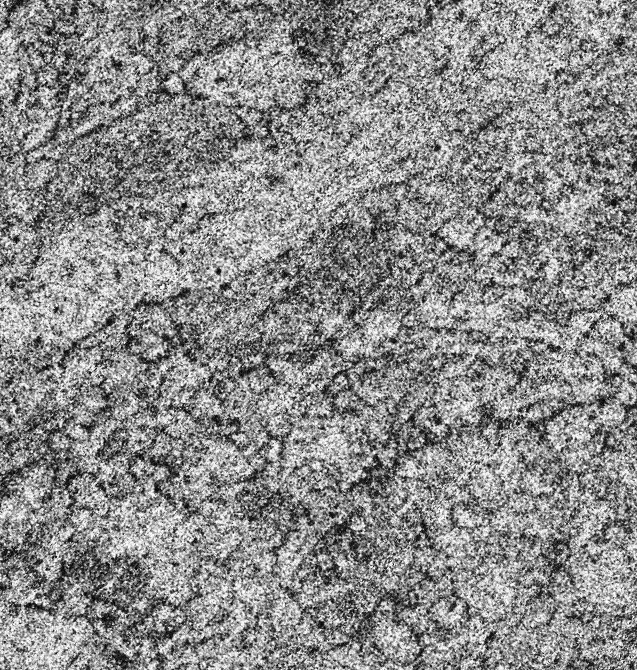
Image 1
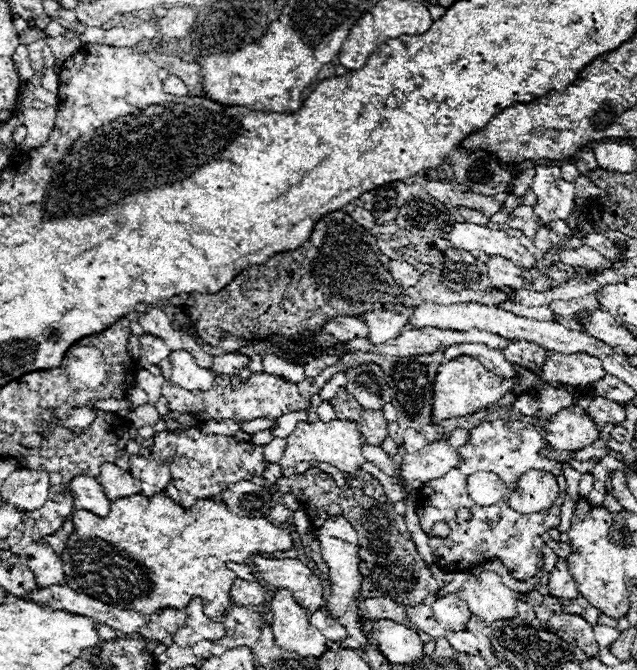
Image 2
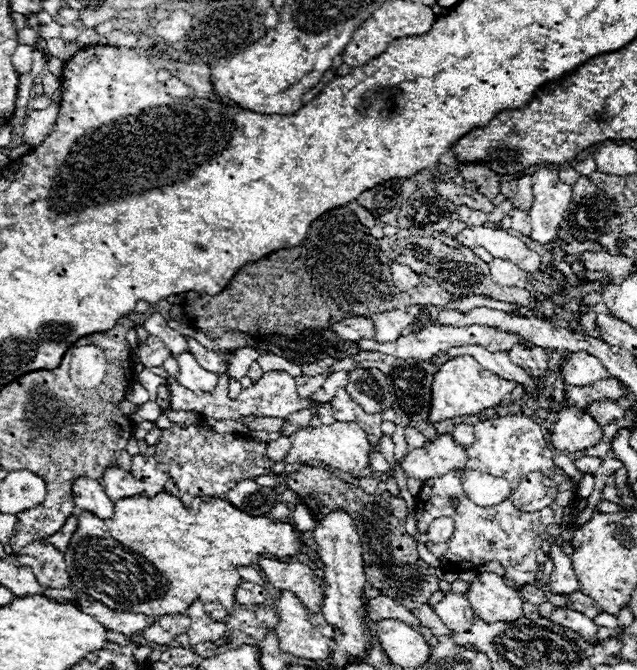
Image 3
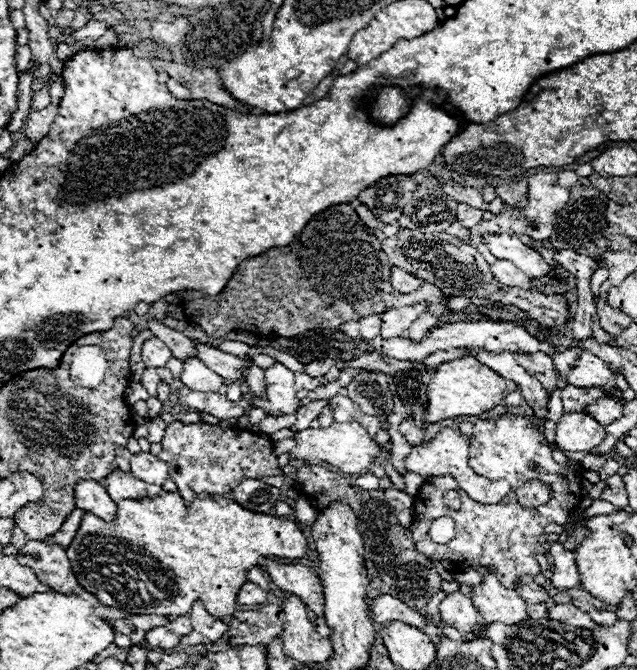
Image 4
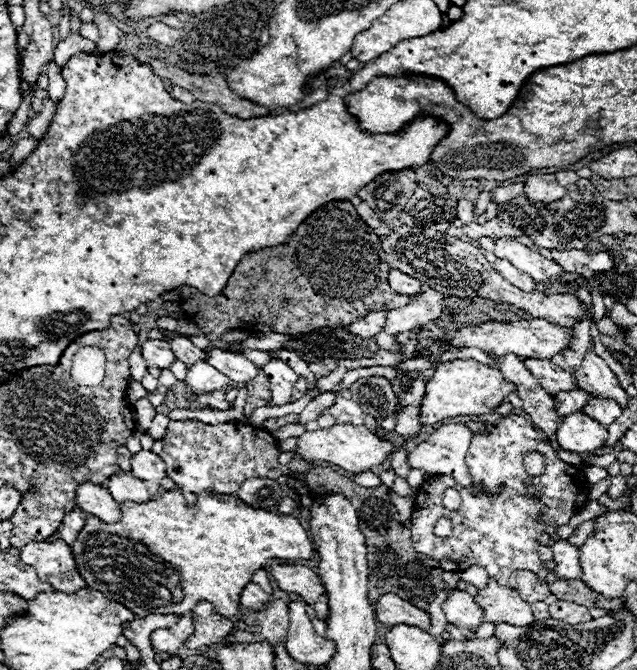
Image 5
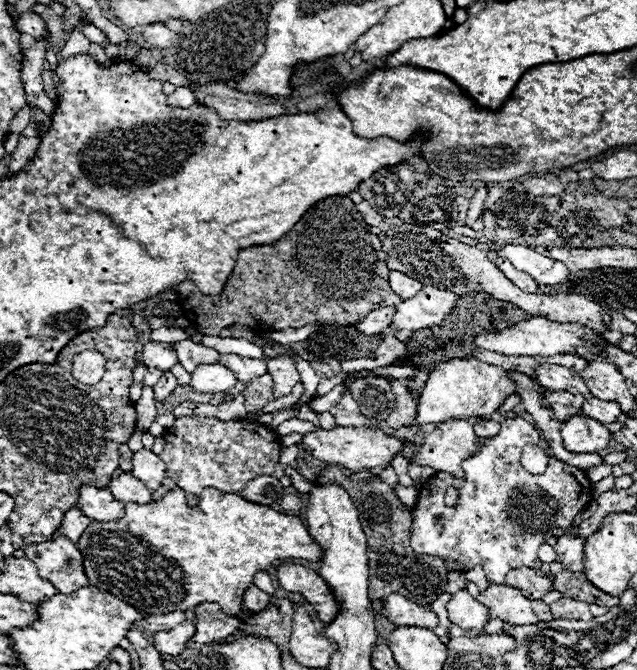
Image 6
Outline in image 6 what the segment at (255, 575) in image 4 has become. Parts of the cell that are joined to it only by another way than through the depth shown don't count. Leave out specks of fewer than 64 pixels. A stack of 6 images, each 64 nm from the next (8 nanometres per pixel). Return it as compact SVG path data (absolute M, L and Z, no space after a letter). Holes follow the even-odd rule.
M266 572L256 574L256 576L254 576L254 584L256 584L260 590L264 590L266 594L274 594L274 584L272 584L270 574L266 574Z

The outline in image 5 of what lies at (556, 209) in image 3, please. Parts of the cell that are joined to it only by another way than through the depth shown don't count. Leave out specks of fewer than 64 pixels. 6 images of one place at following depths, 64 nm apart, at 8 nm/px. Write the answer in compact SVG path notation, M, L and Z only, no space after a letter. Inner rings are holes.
M530 174L524 180L524 194L530 202L556 202L566 196L566 188L558 184L554 174Z

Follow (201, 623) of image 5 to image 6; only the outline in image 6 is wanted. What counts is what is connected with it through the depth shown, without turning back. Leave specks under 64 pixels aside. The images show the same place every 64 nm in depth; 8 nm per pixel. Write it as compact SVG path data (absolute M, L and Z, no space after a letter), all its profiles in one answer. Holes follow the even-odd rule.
M204 602L194 608L194 624L196 624L196 634L188 640L186 644L188 648L200 648L202 644L224 640L236 634L242 622L234 616L224 614L220 604Z

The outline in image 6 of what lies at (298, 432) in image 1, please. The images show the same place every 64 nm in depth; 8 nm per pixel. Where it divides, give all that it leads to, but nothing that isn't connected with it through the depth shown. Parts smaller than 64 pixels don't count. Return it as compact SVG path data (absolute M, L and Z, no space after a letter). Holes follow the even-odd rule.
M336 426L334 430L316 430L316 432L304 434L302 444L304 444L304 450L308 454L312 454L314 458L324 460L324 462L340 464L340 466L344 466L344 468L348 468L350 472L356 474L356 472L362 472L362 470L368 470L368 468L390 464L394 460L394 456L404 450L406 440L388 436L380 428Z

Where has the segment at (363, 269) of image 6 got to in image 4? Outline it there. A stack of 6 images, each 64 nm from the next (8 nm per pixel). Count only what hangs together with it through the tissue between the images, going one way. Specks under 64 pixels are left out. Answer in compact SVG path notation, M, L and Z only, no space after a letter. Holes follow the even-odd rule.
M334 204L322 210L320 214L316 214L292 244L282 248L270 248L260 256L250 256L244 262L240 262L230 282L216 298L202 296L200 292L184 290L182 308L188 320L198 324L210 338L222 338L232 330L246 330L262 336L274 332L278 336L292 338L306 330L338 328L344 322L358 320L368 314L380 314L390 308L402 308L422 300L434 304L440 304L444 300L444 294L428 282L422 282L422 286L412 294L396 292L390 284L390 264L388 260L382 258L386 258L386 254L380 248L380 240L370 232L370 228L362 224L354 208L350 204Z

